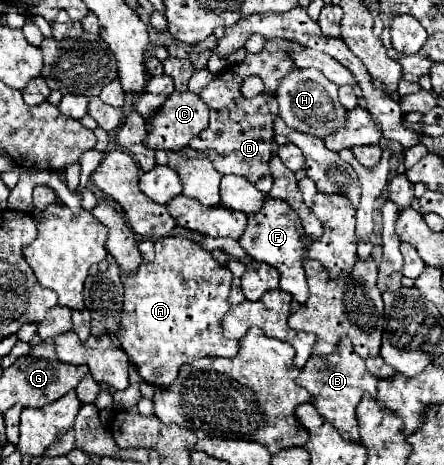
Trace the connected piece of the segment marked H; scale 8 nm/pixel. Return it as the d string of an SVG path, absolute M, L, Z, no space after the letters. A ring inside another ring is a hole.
M295 69L289 73L277 87L277 103L281 111L281 119L291 125L291 129L301 129L301 133L313 137L329 137L337 127L345 125L347 109L339 103L337 85L331 83L323 73L317 69Z

